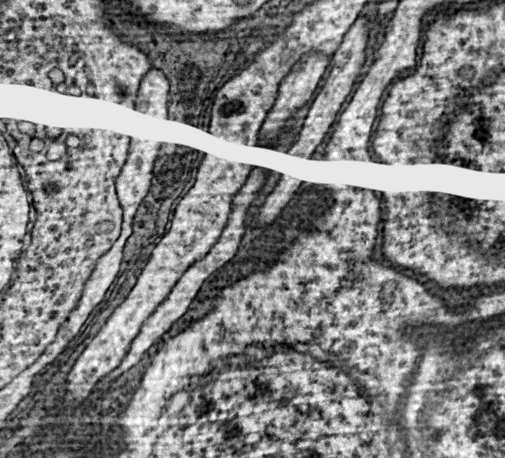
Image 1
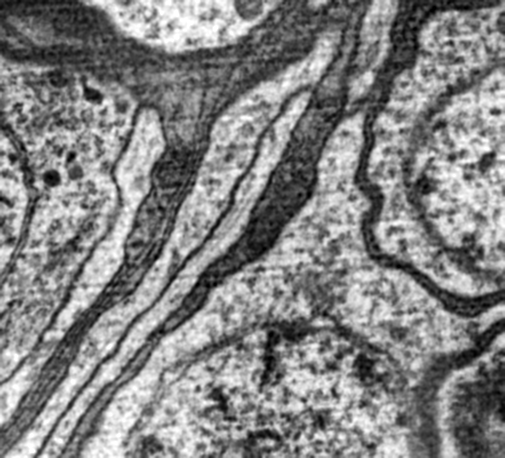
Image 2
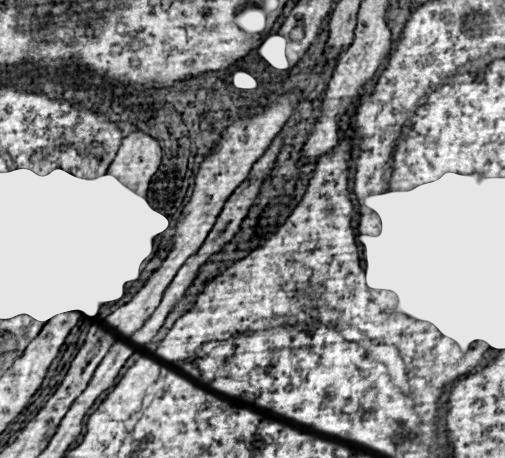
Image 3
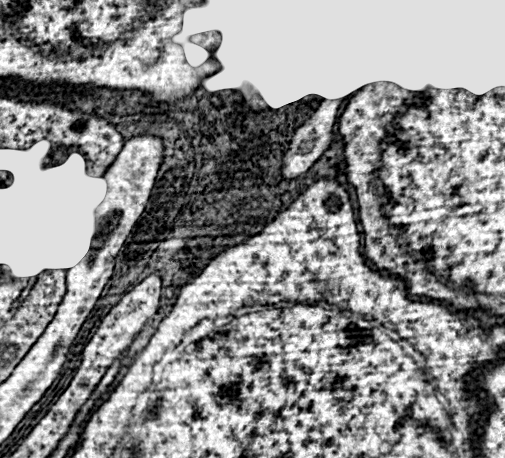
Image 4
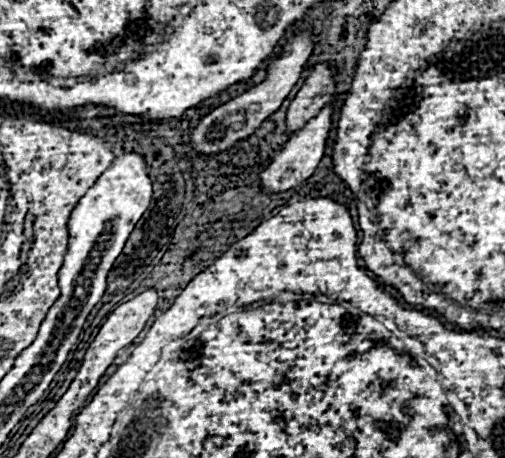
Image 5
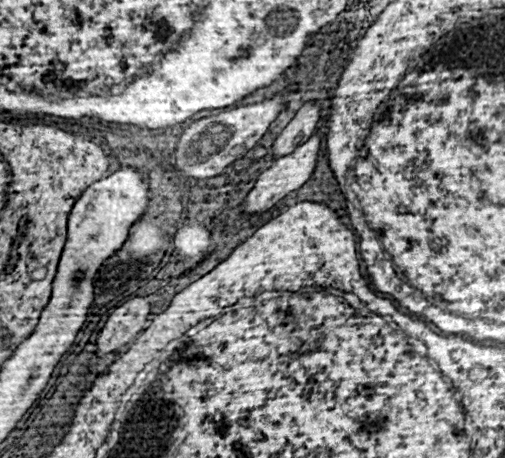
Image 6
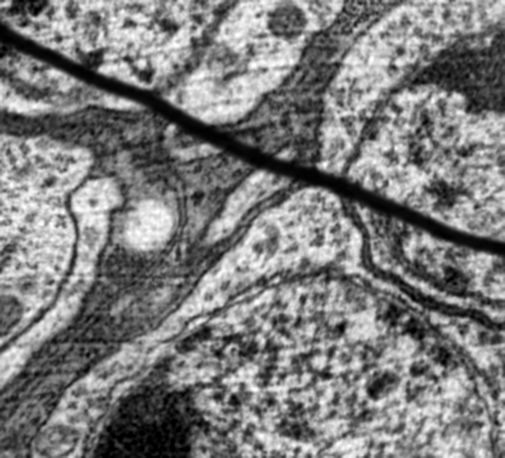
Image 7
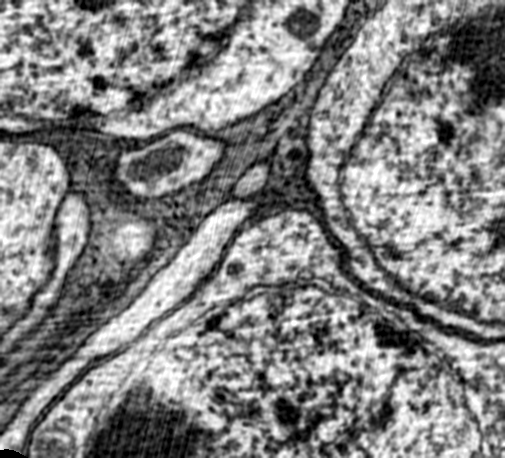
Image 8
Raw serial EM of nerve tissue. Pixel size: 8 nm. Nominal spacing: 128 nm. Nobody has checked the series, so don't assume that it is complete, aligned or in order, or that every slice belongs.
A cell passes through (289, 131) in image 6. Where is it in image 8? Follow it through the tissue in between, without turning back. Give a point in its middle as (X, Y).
(255, 181)

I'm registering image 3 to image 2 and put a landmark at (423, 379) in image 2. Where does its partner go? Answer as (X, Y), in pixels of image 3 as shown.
(416, 392)

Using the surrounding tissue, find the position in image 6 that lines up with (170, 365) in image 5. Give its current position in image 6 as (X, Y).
(168, 366)

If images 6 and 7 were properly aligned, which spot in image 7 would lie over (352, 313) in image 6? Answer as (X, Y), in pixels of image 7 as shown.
(356, 298)

